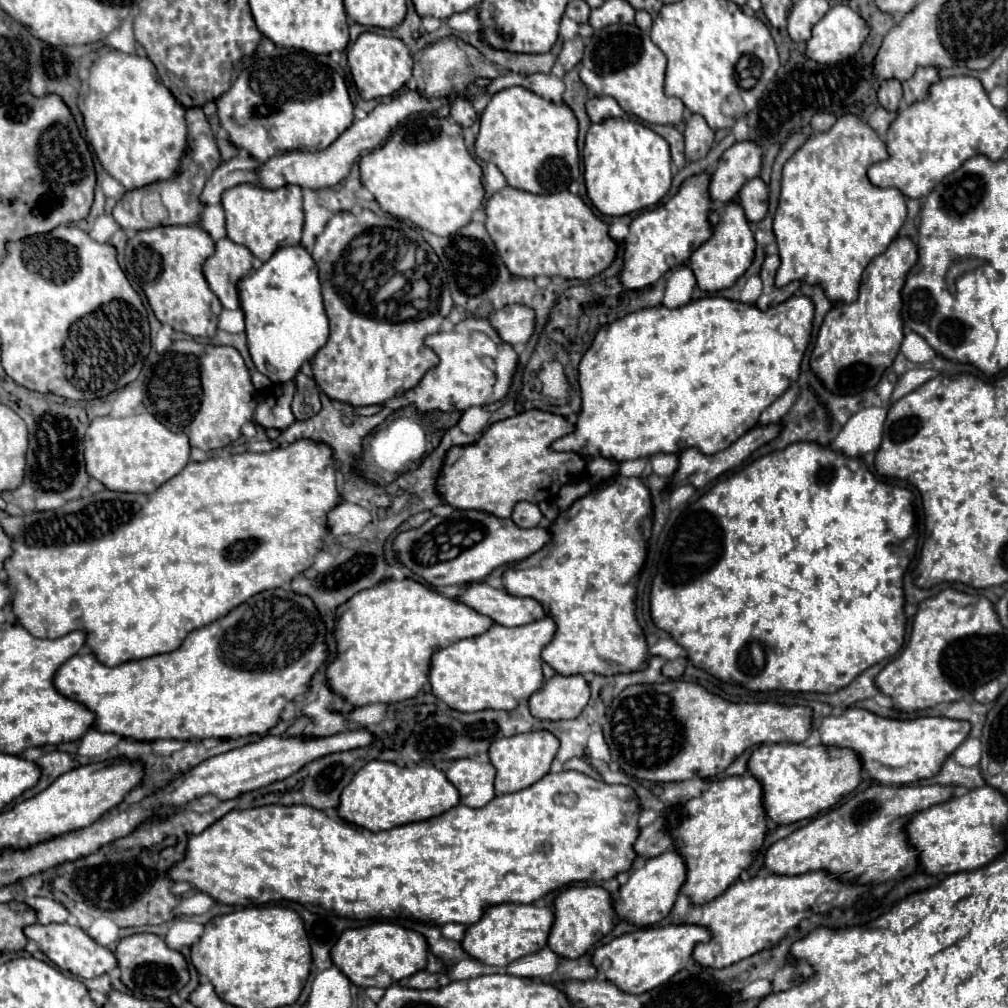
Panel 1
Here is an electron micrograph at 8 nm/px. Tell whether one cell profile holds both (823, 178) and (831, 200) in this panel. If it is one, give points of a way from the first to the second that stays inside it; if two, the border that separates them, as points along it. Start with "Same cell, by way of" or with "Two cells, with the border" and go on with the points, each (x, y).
Same cell, by way of (822, 192)

